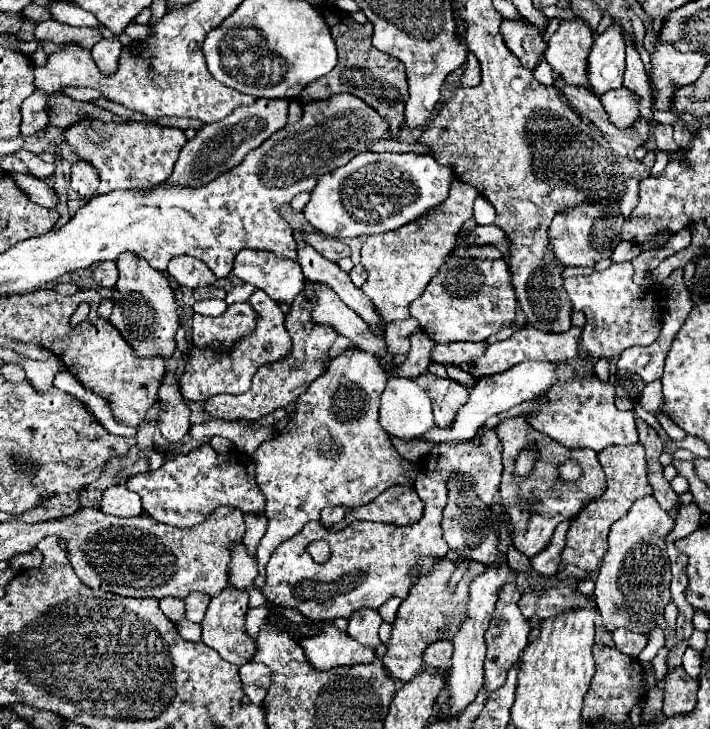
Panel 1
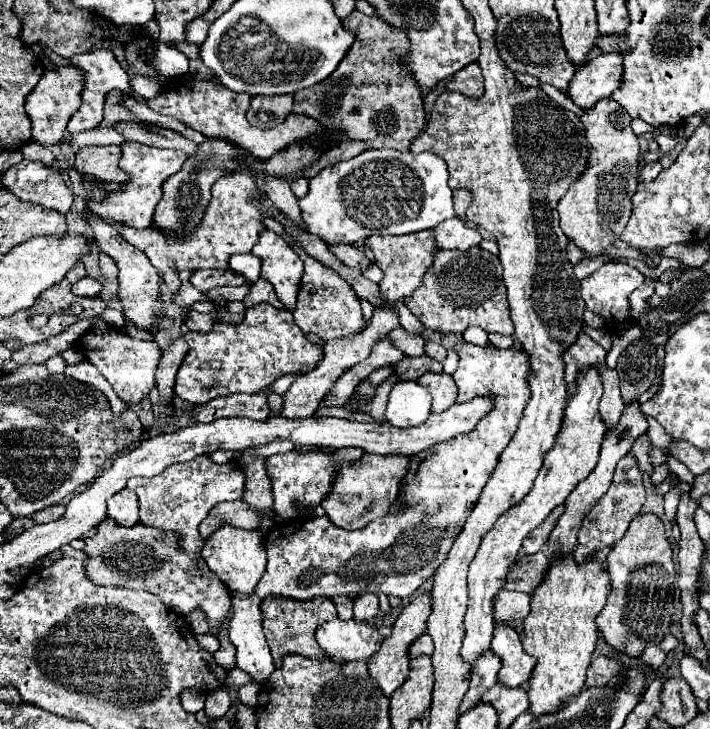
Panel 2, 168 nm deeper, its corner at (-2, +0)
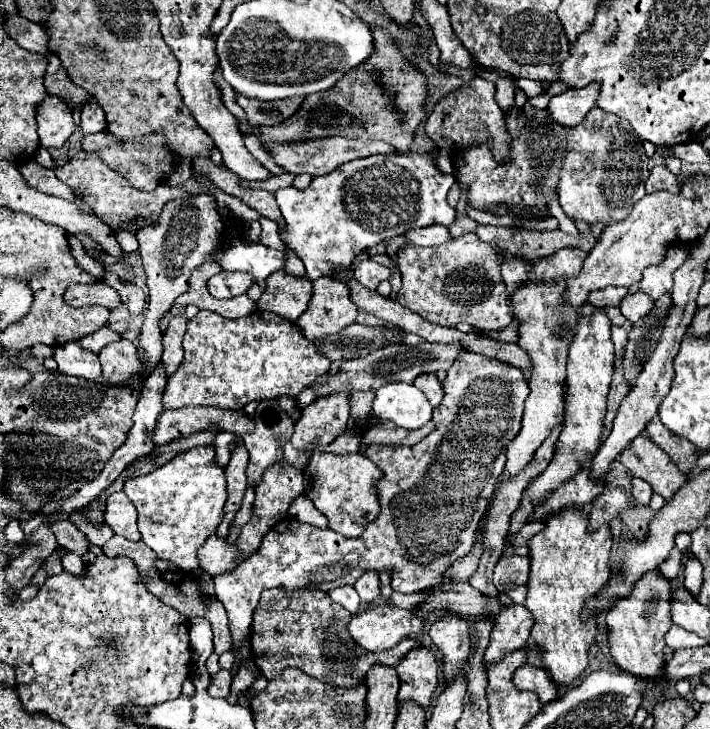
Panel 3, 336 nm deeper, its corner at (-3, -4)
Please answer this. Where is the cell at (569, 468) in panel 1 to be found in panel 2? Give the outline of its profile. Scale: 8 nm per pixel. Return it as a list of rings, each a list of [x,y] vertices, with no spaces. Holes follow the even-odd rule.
[[[587,369],[577,377],[577,393],[567,403],[567,413],[563,421],[563,429],[557,433],[555,445],[551,451],[545,453],[543,467],[529,491],[529,495],[511,511],[507,511],[503,517],[497,519],[493,529],[483,537],[483,543],[469,565],[469,577],[467,577],[467,589],[469,589],[469,605],[465,613],[465,637],[461,647],[461,657],[471,667],[475,661],[489,651],[491,647],[491,635],[493,635],[493,601],[495,595],[505,589],[507,573],[515,567],[517,555],[521,551],[521,541],[527,537],[531,529],[535,529],[557,505],[563,505],[567,495],[577,487],[579,481],[583,481],[599,459],[599,447],[605,437],[605,425],[599,419],[597,403],[601,399],[603,387],[601,379],[597,375],[597,369]]]

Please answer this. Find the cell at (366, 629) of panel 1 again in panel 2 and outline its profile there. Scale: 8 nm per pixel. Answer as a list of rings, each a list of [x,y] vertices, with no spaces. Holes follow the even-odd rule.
[[[365,593],[365,595],[359,595],[359,597],[355,599],[355,607],[353,607],[353,619],[355,619],[355,621],[369,623],[369,621],[373,621],[377,615],[379,615],[377,595]]]

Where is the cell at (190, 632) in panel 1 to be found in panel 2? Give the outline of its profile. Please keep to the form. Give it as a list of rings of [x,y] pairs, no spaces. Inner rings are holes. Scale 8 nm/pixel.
[[[211,633],[195,635],[195,639],[197,639],[197,643],[199,643],[203,649],[207,649],[209,653],[215,653],[215,651],[219,649],[219,641],[217,641],[217,637],[215,637],[215,635],[211,635]]]

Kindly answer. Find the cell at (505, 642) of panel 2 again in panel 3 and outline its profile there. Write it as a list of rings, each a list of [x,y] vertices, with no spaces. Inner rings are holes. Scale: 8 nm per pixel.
[[[522,665],[514,675],[514,683],[518,689],[534,691],[544,705],[552,703],[552,701],[556,701],[556,697],[560,697],[560,687],[548,677],[548,673],[544,669],[532,667],[532,665]]]

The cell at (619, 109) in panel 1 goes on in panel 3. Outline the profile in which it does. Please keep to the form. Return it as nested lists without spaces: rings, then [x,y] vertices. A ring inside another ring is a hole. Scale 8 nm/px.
[[[598,107],[590,109],[584,121],[572,129],[568,129],[568,153],[562,161],[560,169],[560,185],[558,185],[558,201],[568,217],[586,221],[588,225],[602,221],[606,225],[622,221],[632,211],[634,203],[640,201],[646,191],[644,183],[648,179],[648,157],[642,147],[642,139],[636,137],[634,129],[622,117],[614,113],[606,113]]]

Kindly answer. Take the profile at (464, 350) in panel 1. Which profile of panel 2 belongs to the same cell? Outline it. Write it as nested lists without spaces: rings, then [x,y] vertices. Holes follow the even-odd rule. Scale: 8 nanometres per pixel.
[[[395,327],[387,337],[389,337],[403,353],[407,353],[409,357],[425,355],[425,343],[427,343],[427,339],[421,337],[421,335],[411,335],[411,333],[407,333],[403,327]]]

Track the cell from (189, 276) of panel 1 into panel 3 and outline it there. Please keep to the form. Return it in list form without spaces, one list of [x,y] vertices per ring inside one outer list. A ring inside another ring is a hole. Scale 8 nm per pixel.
[[[220,271],[218,275],[208,279],[208,291],[216,299],[232,299],[246,293],[252,283],[254,283],[254,277],[250,273]]]

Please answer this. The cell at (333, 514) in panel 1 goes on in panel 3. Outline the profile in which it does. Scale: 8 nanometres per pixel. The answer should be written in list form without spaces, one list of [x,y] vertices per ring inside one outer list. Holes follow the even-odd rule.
[[[314,453],[308,467],[304,469],[304,495],[314,503],[314,507],[326,515],[328,527],[344,537],[358,537],[368,523],[380,513],[380,503],[376,497],[376,479],[380,469],[360,453],[334,455],[334,453]]]

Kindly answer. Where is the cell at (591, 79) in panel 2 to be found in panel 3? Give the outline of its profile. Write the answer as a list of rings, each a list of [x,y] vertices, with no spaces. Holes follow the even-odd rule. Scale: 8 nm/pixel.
[[[588,85],[586,89],[568,89],[552,97],[548,105],[548,113],[552,121],[566,127],[578,125],[584,119],[584,115],[596,105],[598,99],[596,91],[598,91],[596,85]]]

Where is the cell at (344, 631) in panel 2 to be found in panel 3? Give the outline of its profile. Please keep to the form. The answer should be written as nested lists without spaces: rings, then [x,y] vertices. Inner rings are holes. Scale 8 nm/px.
[[[382,605],[366,609],[352,617],[350,635],[366,651],[384,651],[394,647],[404,637],[422,633],[424,621],[412,613],[394,605]]]

